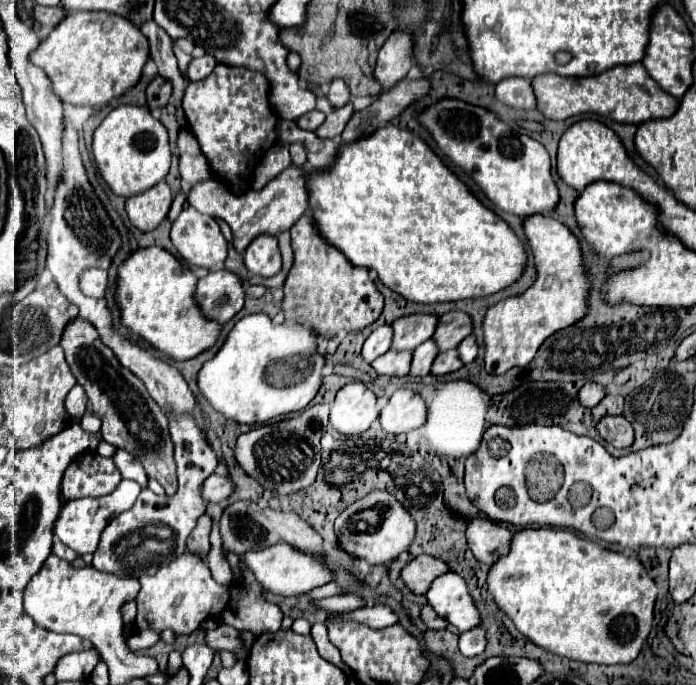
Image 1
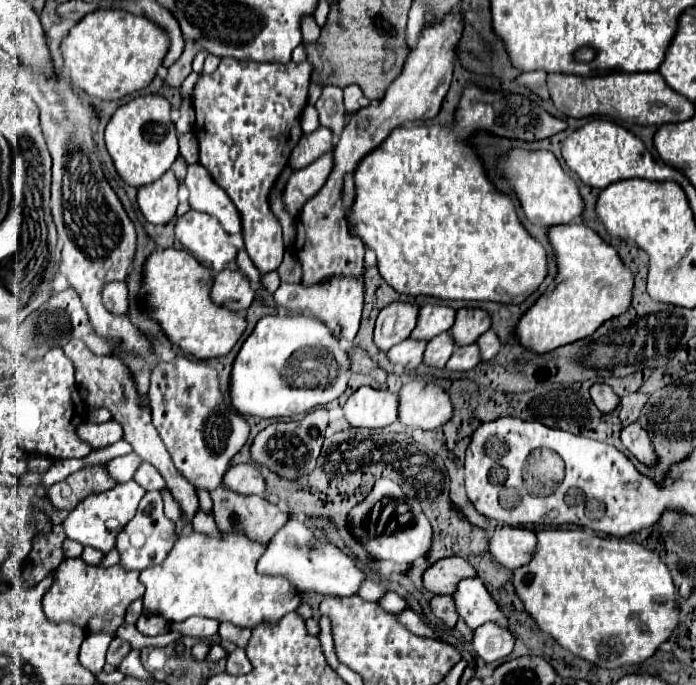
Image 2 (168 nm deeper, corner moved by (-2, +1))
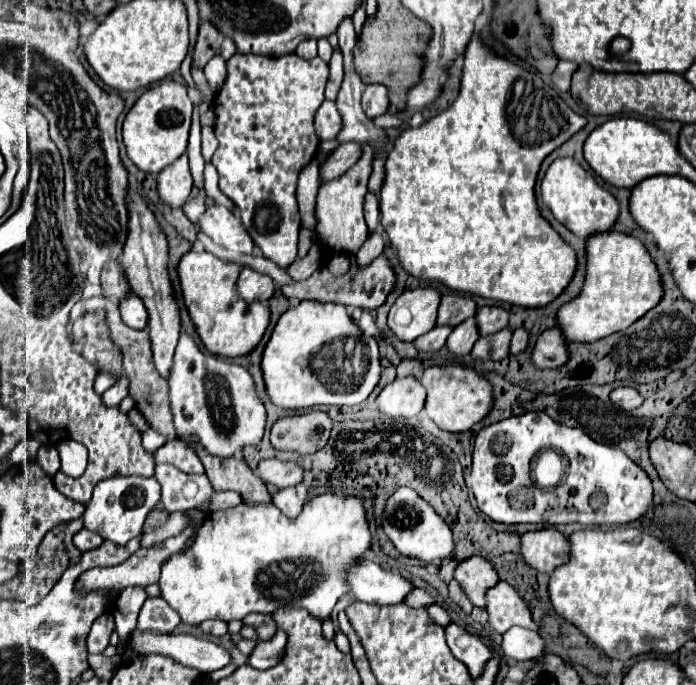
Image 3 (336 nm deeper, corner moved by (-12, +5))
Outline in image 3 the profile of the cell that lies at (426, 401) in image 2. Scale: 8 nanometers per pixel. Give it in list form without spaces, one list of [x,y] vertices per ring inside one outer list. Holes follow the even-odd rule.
[[[455,362],[429,366],[424,370],[422,384],[428,392],[428,402],[424,412],[434,420],[442,430],[448,432],[466,432],[474,424],[484,420],[492,410],[492,384],[476,374],[473,369]]]

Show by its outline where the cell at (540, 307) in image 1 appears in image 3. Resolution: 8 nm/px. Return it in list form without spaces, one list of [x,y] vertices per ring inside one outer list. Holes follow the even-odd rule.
[[[614,230],[594,234],[588,238],[586,252],[588,266],[582,294],[570,304],[564,304],[558,312],[558,324],[570,342],[594,342],[626,330],[648,310],[660,304],[664,296],[658,266],[638,238]]]

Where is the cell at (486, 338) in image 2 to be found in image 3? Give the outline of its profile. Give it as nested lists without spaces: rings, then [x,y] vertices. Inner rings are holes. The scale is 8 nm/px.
[[[518,328],[514,330],[514,336],[512,336],[512,348],[510,348],[510,354],[518,354],[522,350],[528,348],[528,332],[524,328]]]

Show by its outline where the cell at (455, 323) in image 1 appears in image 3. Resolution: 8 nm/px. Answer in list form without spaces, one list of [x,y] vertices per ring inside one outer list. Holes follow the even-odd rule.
[[[484,306],[476,312],[476,316],[478,316],[480,336],[494,334],[494,332],[508,326],[508,312],[500,306]]]

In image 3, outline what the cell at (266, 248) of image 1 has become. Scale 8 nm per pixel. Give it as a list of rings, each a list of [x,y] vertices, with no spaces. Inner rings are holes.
[[[236,52],[228,62],[228,78],[214,98],[218,138],[218,150],[212,156],[212,164],[218,170],[218,188],[228,196],[240,212],[242,224],[252,236],[254,244],[262,250],[264,258],[276,262],[280,268],[288,268],[298,254],[298,230],[300,214],[296,202],[298,174],[308,166],[318,150],[318,136],[314,132],[314,114],[324,102],[324,86],[328,80],[328,64],[322,58],[304,60],[296,54],[286,56],[256,56]]]

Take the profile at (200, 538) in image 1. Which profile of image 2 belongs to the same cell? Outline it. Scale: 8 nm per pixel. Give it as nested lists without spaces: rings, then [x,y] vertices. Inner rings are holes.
[[[68,342],[64,346],[64,354],[72,360],[74,364],[74,370],[76,370],[76,382],[78,386],[86,388],[88,390],[88,408],[90,410],[98,410],[98,408],[106,408],[112,412],[112,420],[116,420],[122,428],[124,428],[124,440],[132,444],[134,452],[150,462],[160,474],[162,478],[166,480],[166,486],[170,490],[170,494],[174,496],[174,500],[180,504],[180,510],[182,510],[182,520],[184,522],[190,522],[194,520],[200,504],[198,504],[198,496],[196,496],[196,490],[178,474],[178,470],[174,468],[172,464],[172,458],[158,434],[158,430],[154,428],[152,424],[152,410],[148,404],[144,404],[142,400],[142,394],[138,392],[136,388],[136,382],[134,382],[134,376],[132,372],[120,362],[116,360],[114,356],[98,356],[94,352],[90,352],[90,348],[84,344],[84,342]]]

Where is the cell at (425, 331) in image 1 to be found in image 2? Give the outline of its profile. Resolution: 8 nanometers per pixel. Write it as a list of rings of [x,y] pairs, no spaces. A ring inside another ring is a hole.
[[[432,304],[422,306],[418,312],[416,328],[412,330],[410,338],[430,340],[430,338],[450,330],[450,326],[454,324],[454,314],[456,314],[456,310],[448,308],[448,306],[432,306]]]

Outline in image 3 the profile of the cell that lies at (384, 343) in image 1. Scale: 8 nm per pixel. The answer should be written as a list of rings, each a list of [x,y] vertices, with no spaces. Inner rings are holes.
[[[432,286],[414,288],[396,298],[388,314],[388,326],[404,340],[414,342],[436,326],[440,292]]]

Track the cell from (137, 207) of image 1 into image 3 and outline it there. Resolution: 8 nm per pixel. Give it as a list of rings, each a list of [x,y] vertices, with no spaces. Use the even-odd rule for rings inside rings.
[[[180,156],[174,164],[166,166],[158,174],[158,194],[172,208],[180,208],[192,190],[192,176],[188,168],[188,158]]]

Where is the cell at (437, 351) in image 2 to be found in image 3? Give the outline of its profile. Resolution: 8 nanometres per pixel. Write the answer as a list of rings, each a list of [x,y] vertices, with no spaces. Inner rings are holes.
[[[470,316],[468,320],[464,320],[460,326],[456,326],[452,330],[446,346],[452,354],[466,356],[466,354],[470,354],[470,350],[478,338],[480,338],[480,334],[478,334],[478,326],[476,326],[476,316]]]

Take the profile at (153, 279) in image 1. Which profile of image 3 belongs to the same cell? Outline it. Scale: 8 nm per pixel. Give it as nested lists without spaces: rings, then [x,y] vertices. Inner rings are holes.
[[[190,250],[178,266],[178,276],[184,292],[184,302],[188,306],[190,318],[196,324],[200,340],[206,350],[224,356],[236,358],[250,354],[262,340],[270,324],[270,308],[262,302],[244,302],[236,292],[236,280],[242,266],[234,262],[224,262],[208,252]]]

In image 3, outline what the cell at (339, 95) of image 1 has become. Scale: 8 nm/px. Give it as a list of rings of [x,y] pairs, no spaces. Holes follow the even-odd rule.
[[[368,84],[362,92],[362,110],[368,118],[376,118],[388,112],[388,88],[382,84]]]

